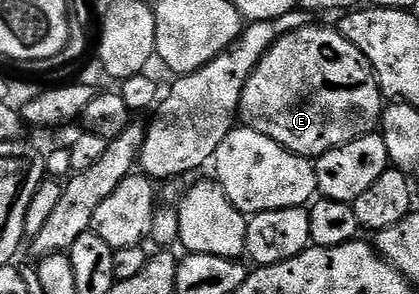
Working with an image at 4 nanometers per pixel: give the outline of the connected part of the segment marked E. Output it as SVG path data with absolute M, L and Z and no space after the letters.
M311 25L276 41L259 61L242 91L240 119L245 126L272 137L272 141L292 153L317 157L356 137L371 134L379 126L383 106L384 96L368 57L333 26Z

